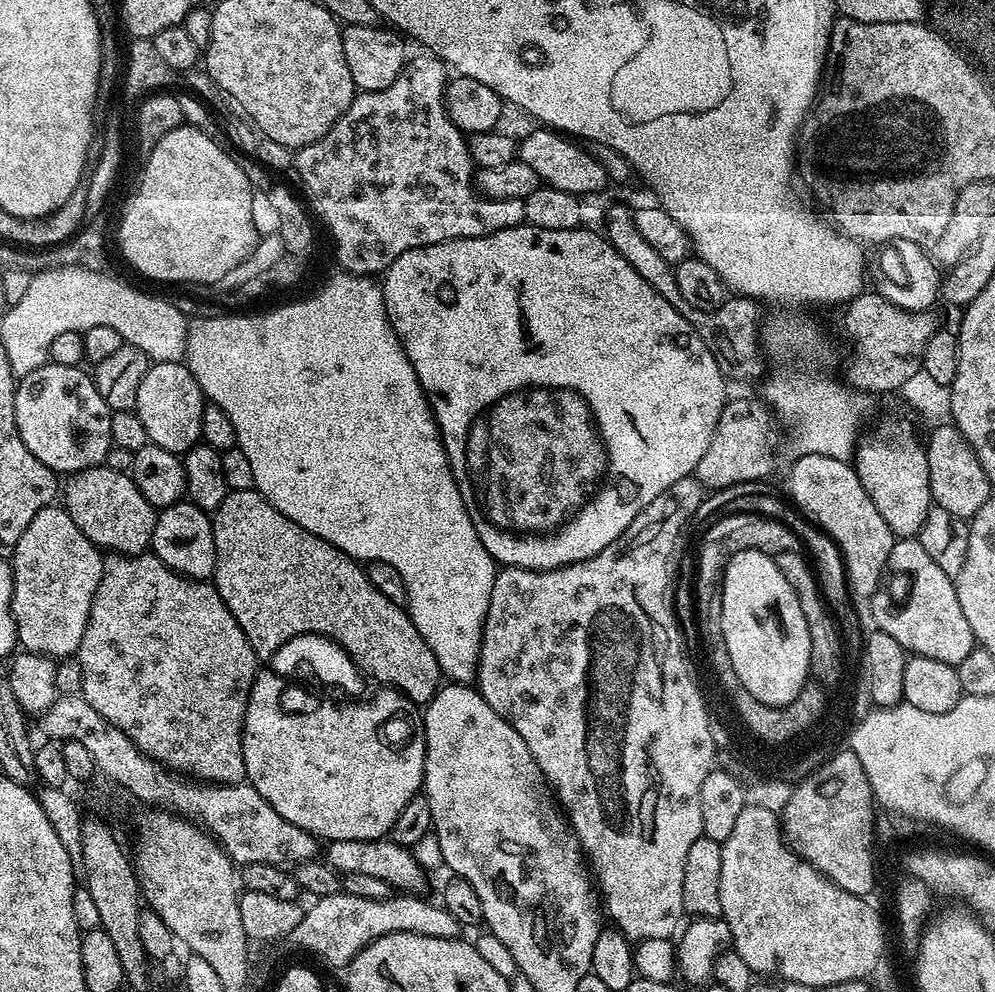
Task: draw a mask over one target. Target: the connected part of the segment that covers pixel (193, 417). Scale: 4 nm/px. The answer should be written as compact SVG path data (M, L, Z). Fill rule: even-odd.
M156 362L149 367L146 375L139 377L134 412L145 426L146 434L151 443L156 444L162 450L183 454L189 448L195 448L201 439L200 431L202 430L202 414L205 403L206 397L187 366L180 362Z

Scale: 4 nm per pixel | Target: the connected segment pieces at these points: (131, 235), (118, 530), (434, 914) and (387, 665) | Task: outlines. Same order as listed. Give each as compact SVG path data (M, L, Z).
M181 126L170 129L154 147L152 153L143 161L144 173L140 176L140 185L136 188L136 193L128 200L128 205L124 208L124 217L120 220L120 252L128 259L128 264L132 268L137 268L144 276L149 276L152 280L169 280L172 284L182 284L189 286L194 280L215 280L220 277L236 260L246 258L248 248L254 242L254 218L251 216L251 198L254 191L254 184L248 181L248 176L219 148L211 135L203 133L202 130Z
M97 466L71 473L65 480L68 481L62 484L62 507L92 544L122 556L139 556L149 551L158 512L142 498L129 473Z
M347 894L321 896L320 908L308 908L304 913L304 923L292 933L291 943L301 944L312 952L320 952L324 960L332 964L347 966L357 952L382 938L385 934L413 932L434 938L456 938L461 935L462 925L439 903L431 904L420 900L416 894L392 894L388 899L371 900L366 897L352 897Z
M255 490L231 491L212 516L212 529L214 530L214 546L216 547L214 587L218 590L220 597L224 599L224 605L228 607L230 614L234 614L238 626L242 626L242 630L254 650L257 661L268 662L279 647L282 647L284 643L290 641L296 635L316 633L328 636L339 643L348 652L349 658L354 661L365 677L371 678L373 676L374 679L381 680L381 685L391 686L403 692L413 704L417 706L427 705L428 701L436 695L442 684L442 673L434 654L430 650L430 646L426 646L422 634L418 634L412 617L408 615L407 611L401 605L390 602L390 598L386 598L386 594L378 594L378 590L374 590L374 586L368 581L367 571L351 556L347 556L345 552L338 550L330 542L310 534L310 530L298 526L298 522L290 522L290 518L286 518L286 514L279 512L271 502L264 499Z

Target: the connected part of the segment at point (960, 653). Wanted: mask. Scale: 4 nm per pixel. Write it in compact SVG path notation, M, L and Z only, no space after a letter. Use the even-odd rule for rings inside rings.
M900 538L893 543L888 559L888 568L912 575L912 593L904 608L892 613L888 608L876 612L876 624L886 634L899 642L908 654L934 658L953 666L960 664L974 646L970 622L958 606L958 594L953 577L942 574L942 569L922 550L919 539Z

